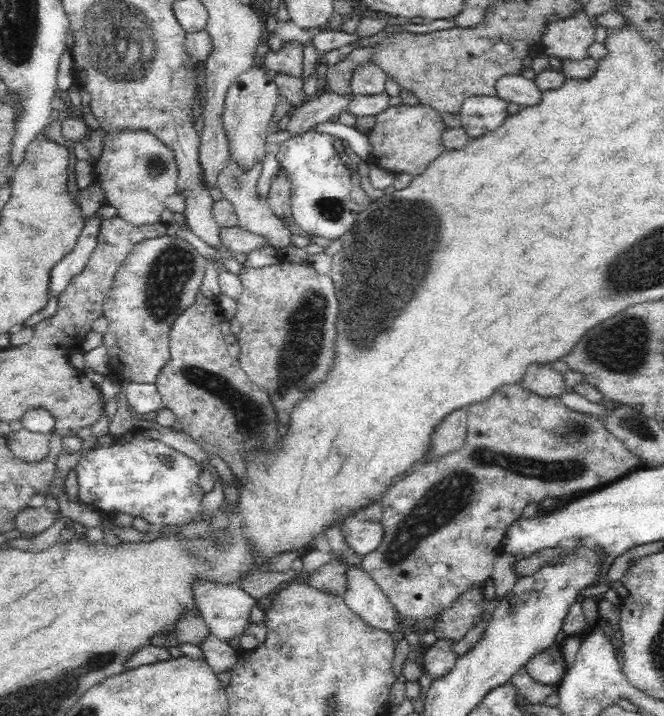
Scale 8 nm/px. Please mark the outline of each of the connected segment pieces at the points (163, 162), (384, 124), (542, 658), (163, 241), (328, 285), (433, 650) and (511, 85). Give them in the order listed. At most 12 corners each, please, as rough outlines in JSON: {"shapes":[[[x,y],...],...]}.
{"shapes":[[[108,133],[94,165],[105,201],[135,226],[176,192],[174,150]],[[422,104],[377,114],[367,133],[378,166],[422,174],[447,127]],[[554,643],[526,663],[538,683],[557,688],[564,659]],[[136,242],[101,300],[109,368],[157,384],[206,260]],[[281,255],[242,272],[239,363],[277,418],[322,378],[330,274]],[[438,639],[422,654],[432,681],[454,668],[451,641]],[[522,74],[496,82],[497,96],[521,108],[542,102],[540,87]]]}

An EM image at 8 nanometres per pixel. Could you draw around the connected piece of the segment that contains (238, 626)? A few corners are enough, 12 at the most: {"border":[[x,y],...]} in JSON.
{"border":[[198,584],[211,635],[230,642],[254,627],[257,599],[240,584]]}

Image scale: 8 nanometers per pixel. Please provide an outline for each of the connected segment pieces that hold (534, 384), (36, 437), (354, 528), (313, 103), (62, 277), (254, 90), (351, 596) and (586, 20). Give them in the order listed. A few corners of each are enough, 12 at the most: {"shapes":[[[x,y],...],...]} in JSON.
{"shapes":[[[530,365],[521,387],[542,398],[561,395],[563,377],[549,365]],[[26,427],[5,435],[14,458],[40,464],[50,454],[51,434]],[[348,518],[346,541],[360,556],[384,540],[381,523]],[[317,94],[292,113],[290,138],[339,114],[349,96]],[[102,212],[86,220],[74,250],[56,263],[51,296],[66,290],[98,247]],[[256,64],[226,94],[224,127],[238,163],[264,158],[279,90]],[[364,570],[342,594],[369,628],[397,631],[397,611]],[[582,14],[553,22],[544,52],[580,62],[598,42],[594,19]]]}

